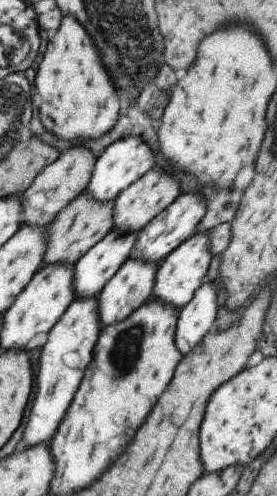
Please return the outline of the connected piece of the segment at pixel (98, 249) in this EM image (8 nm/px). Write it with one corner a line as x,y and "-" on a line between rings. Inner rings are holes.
117,228
109,230
97,243
91,246
74,265
75,297
97,297
103,285
130,257
130,249
139,231
122,232

